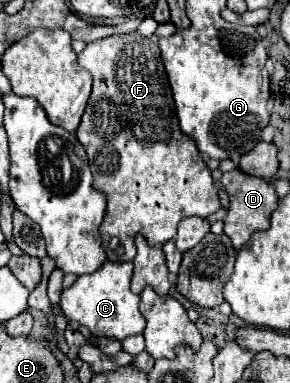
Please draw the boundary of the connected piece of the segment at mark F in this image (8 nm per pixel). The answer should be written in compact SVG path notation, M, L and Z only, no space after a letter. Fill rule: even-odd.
M137 33L113 35L89 43L79 53L79 65L87 69L93 77L93 93L89 97L83 119L77 127L77 139L85 147L89 165L93 171L93 187L107 195L107 221L101 223L103 249L113 261L131 261L135 249L135 235L141 233L151 245L163 245L175 237L177 225L183 217L209 217L221 209L219 189L213 183L211 171L205 165L195 141L189 135L183 135L177 121L173 93L161 63L159 45L153 37L141 37ZM117 237L121 247L125 247L123 257L115 257L115 251L109 251L109 239Z

